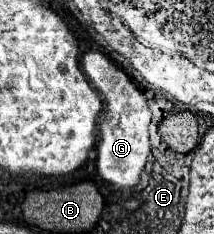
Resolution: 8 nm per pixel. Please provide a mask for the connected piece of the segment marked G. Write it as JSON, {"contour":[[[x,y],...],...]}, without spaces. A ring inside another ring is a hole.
{"contour":[[[86,51],[82,55],[82,69],[88,77],[88,81],[98,89],[98,93],[104,97],[104,109],[100,115],[100,123],[98,123],[98,131],[100,131],[100,139],[98,139],[98,159],[96,159],[96,167],[98,173],[104,181],[108,181],[110,185],[124,189],[124,187],[134,187],[140,179],[140,173],[144,171],[144,165],[148,161],[150,155],[150,141],[148,141],[148,125],[150,125],[150,117],[152,113],[148,111],[146,105],[146,97],[142,95],[142,91],[128,79],[128,75],[118,69],[104,53],[100,51]]]}

